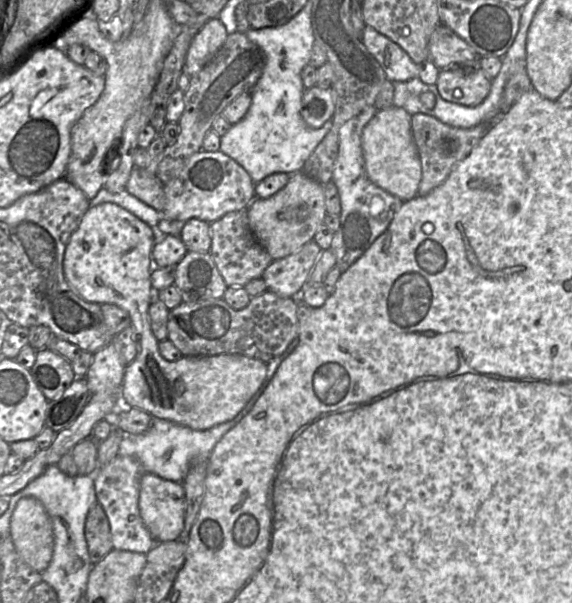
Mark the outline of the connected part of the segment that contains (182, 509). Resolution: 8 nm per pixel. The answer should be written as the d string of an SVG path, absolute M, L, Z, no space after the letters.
M143 473L139 493L140 516L156 542L183 539L185 534L186 498L183 485L153 473Z

